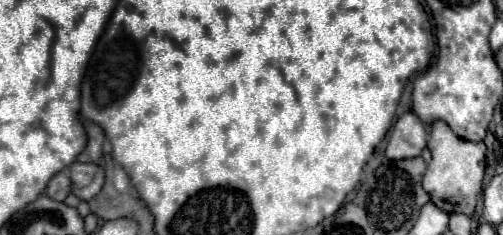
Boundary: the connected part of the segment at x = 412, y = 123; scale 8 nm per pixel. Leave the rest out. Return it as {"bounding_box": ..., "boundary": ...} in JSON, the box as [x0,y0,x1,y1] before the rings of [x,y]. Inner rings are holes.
{"bounding_box":[386,111,428,161],"boundary":[[[408,111],[394,125],[390,141],[386,145],[386,157],[392,161],[418,157],[426,147],[426,139],[428,133],[424,123],[418,119],[416,113]]]}

